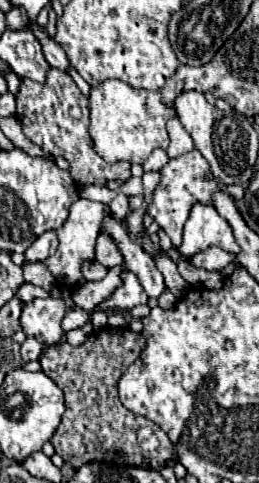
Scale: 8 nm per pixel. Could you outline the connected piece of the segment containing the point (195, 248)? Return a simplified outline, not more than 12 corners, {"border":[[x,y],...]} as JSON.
{"border":[[196,204],[176,250],[192,258],[210,246],[240,254],[230,224]]}

